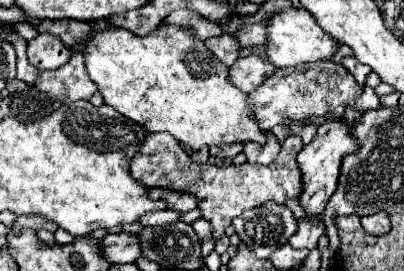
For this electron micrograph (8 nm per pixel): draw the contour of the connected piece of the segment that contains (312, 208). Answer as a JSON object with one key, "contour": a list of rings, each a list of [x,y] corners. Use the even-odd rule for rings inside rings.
{"contour":[[[327,120],[325,124],[319,126],[315,138],[307,146],[303,146],[303,150],[297,156],[299,170],[303,172],[303,192],[299,196],[299,204],[305,210],[305,214],[319,216],[325,210],[327,200],[337,188],[337,178],[339,178],[343,156],[357,152],[357,150],[359,150],[359,142],[351,136],[351,128],[347,128],[343,120]]]}

